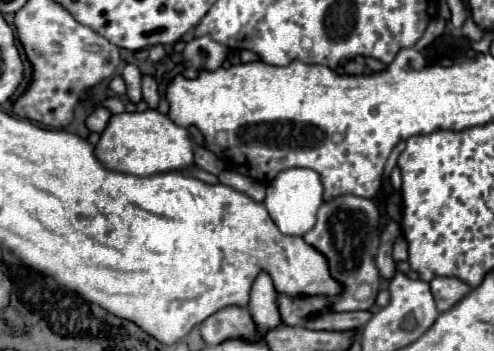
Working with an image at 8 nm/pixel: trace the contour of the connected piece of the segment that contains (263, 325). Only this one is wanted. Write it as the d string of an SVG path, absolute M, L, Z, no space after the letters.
M262 272L256 278L256 282L252 286L248 308L252 310L252 316L260 330L268 330L268 328L274 328L280 324L280 314L276 308L276 290L266 272Z

